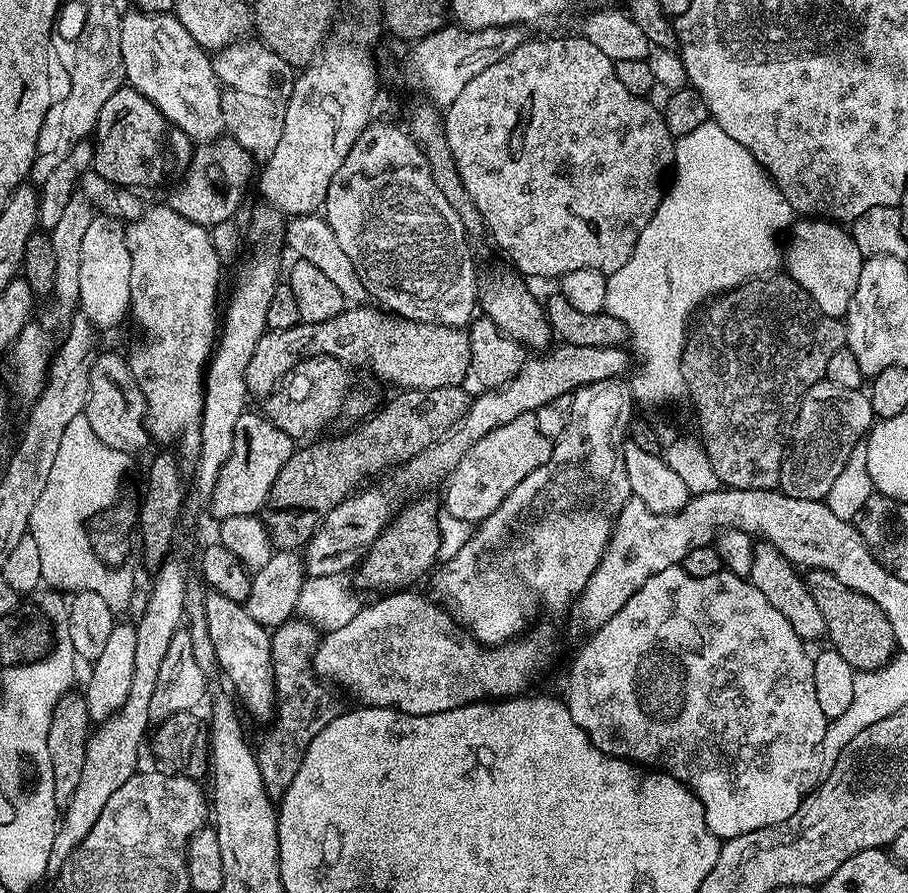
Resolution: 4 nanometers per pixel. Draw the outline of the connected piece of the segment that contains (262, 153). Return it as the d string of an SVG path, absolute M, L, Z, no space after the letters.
M252 38L219 49L212 56L212 69L221 86L220 101L227 135L251 152L257 161L267 160L274 146L278 146L278 138L282 138L282 122L290 102L294 69Z

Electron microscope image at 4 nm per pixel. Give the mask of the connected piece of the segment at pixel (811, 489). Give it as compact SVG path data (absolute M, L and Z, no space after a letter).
M827 378L820 380L810 388L800 400L799 410L796 419L790 428L790 436L785 456L780 471L779 491L787 497L805 499L806 501L818 501L827 499L831 486L853 453L854 446L861 443L875 421L873 407L865 391L857 388L840 387Z

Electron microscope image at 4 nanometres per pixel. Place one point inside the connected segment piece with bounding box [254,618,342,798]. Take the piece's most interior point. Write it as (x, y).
(305, 705)

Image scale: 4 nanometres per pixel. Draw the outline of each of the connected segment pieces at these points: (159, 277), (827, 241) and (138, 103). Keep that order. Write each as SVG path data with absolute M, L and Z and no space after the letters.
M160 202L157 208L150 209L149 207L139 220L131 221L125 227L124 232L126 246L129 247L130 252L130 316L131 319L136 319L136 324L140 327L141 334L148 339L142 341L133 350L132 356L129 355L127 361L128 369L134 374L134 378L138 382L138 386L144 395L148 435L155 443L157 440L160 446L176 446L172 444L180 444L181 449L179 448L179 451L181 453L184 451L189 458L195 458L200 455L200 419L202 418L202 406L204 405L204 373L206 371L206 365L214 351L214 341L218 336L216 295L220 292L220 267L222 267L222 261L220 255L214 250L209 229L198 226L186 218L182 218L182 214L178 214L164 202Z
M819 218L797 219L787 233L786 247L782 252L787 275L810 294L818 310L841 318L847 317L854 290L858 290L858 277L862 275L865 259L847 227Z
M121 86L99 105L96 116L96 140L92 144L93 173L97 172L104 180L109 180L113 186L121 189L143 190L151 184L160 184L163 180L171 181L177 174L183 173L186 165L191 161L194 151L193 141L182 130L178 130L153 106L138 90Z

